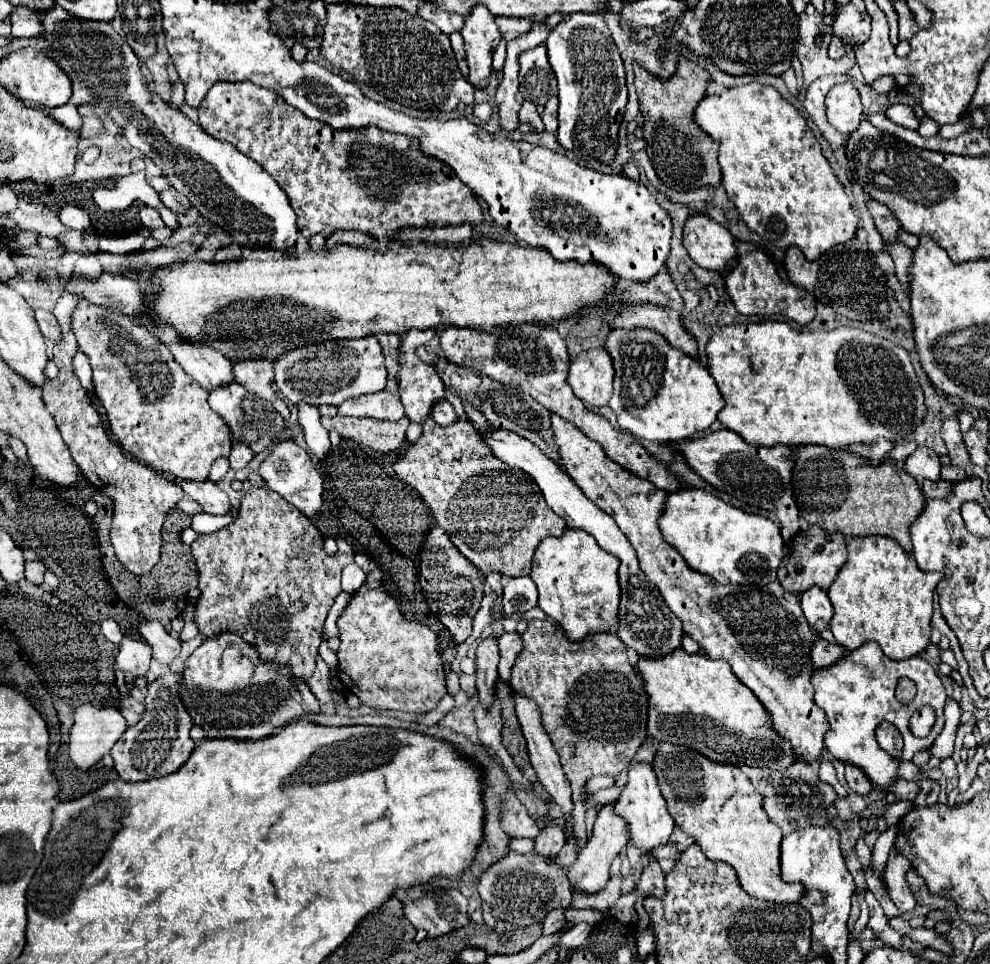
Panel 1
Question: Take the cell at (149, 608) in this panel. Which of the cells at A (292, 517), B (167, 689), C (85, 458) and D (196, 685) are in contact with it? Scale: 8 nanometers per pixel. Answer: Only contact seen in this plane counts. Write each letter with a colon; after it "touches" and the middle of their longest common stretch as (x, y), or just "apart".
A: touches (196, 565)
B: apart
C: touches (159, 553)
D: apart

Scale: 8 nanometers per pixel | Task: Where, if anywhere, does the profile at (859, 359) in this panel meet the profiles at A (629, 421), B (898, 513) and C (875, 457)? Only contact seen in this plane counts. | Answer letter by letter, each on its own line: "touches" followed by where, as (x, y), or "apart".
A: touches (719, 392)
B: touches (823, 446)
C: touches (872, 442)

